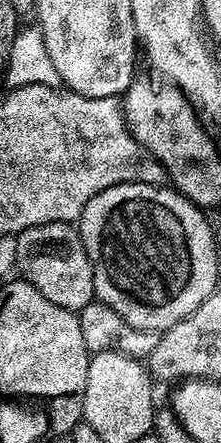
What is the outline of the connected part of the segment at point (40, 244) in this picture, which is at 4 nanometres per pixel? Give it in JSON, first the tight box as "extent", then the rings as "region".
{"extent":[19,222,97,312],"region":[[[48,222],[42,226],[32,226],[30,230],[25,231],[23,253],[20,255],[19,266],[21,270],[25,269],[24,281],[39,288],[39,292],[43,292],[43,296],[47,296],[47,300],[51,300],[51,304],[59,304],[59,308],[79,312],[95,300],[97,292],[93,275],[95,263],[93,257],[87,252],[85,242],[81,239],[81,231],[76,225],[68,222]]]}

